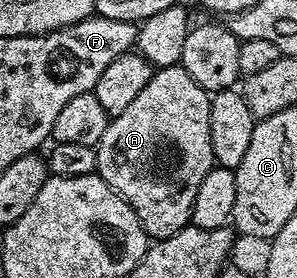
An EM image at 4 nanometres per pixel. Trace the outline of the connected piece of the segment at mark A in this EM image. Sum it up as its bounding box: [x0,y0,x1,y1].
[96,65,216,239]

